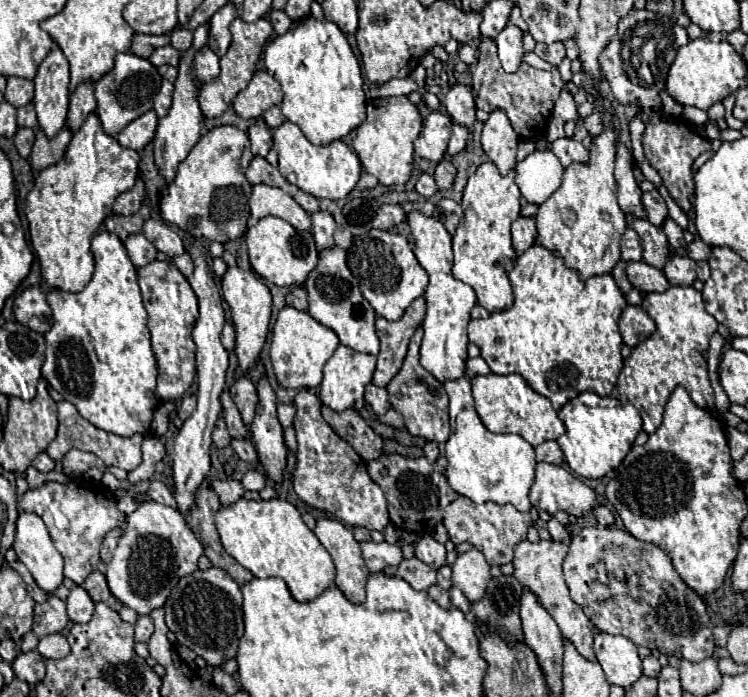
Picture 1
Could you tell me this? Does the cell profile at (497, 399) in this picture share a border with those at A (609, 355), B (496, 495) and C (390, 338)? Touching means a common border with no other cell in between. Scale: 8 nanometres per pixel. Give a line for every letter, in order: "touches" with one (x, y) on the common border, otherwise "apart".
A: touches (527, 385)
B: touches (487, 428)
C: apart

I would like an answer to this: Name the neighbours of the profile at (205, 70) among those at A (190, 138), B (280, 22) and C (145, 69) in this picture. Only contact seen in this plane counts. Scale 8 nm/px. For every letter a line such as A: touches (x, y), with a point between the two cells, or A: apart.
A: touches (192, 60)
B: apart
C: apart

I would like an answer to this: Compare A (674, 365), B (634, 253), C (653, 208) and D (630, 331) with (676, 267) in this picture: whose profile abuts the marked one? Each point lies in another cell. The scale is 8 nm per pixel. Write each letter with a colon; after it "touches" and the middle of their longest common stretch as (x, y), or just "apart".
A: touches (681, 285)
B: apart
C: apart
D: apart

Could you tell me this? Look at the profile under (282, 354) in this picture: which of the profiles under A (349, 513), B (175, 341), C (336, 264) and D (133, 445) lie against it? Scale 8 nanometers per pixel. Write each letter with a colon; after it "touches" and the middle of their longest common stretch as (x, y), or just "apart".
A: touches (306, 388)
B: apart
C: touches (324, 325)
D: apart

